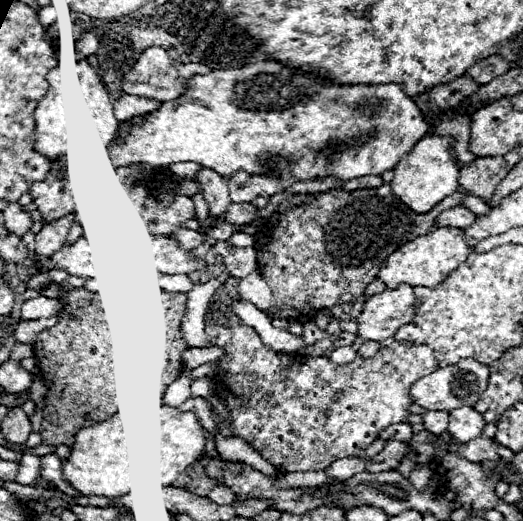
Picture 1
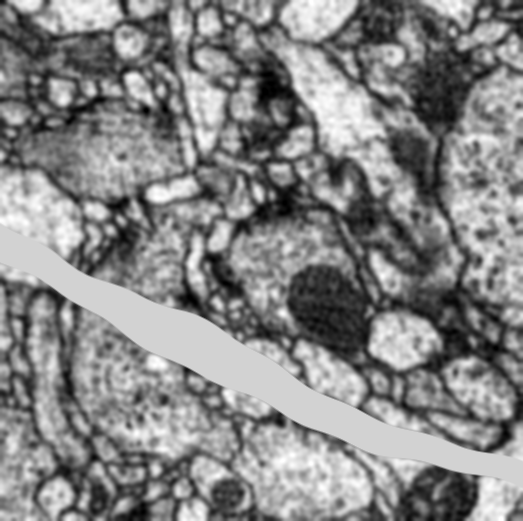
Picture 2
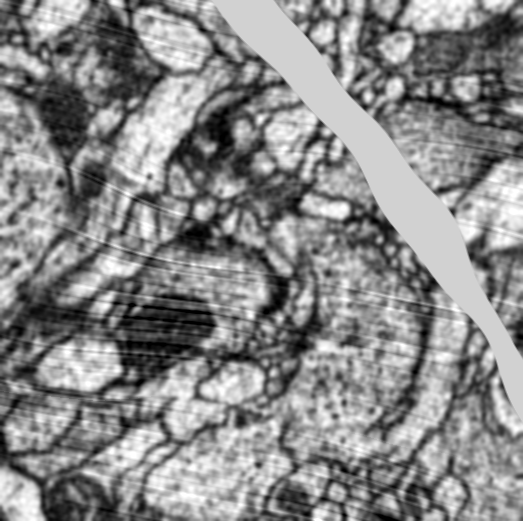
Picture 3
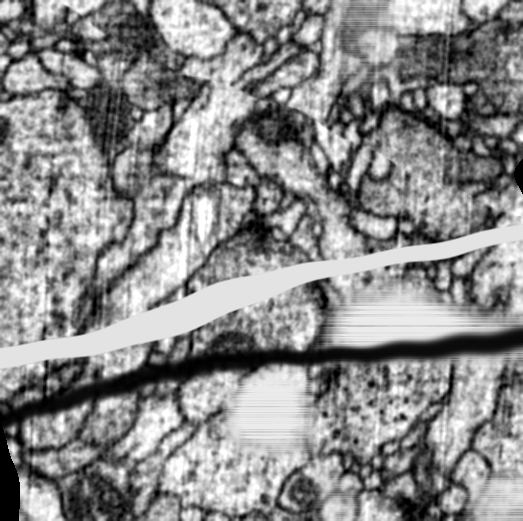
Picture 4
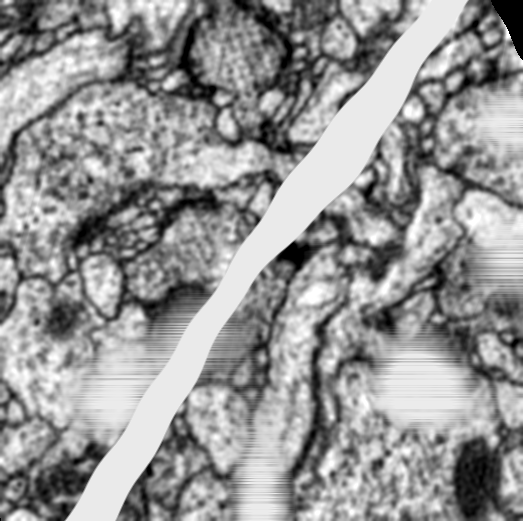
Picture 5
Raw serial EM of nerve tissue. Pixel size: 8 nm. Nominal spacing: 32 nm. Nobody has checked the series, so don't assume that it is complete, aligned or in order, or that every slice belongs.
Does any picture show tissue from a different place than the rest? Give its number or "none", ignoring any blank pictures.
none

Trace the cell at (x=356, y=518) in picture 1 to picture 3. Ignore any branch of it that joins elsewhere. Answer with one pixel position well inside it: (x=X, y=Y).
(x=450, y=495)

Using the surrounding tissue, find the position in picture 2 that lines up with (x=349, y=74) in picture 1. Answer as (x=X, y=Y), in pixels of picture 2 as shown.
(x=455, y=203)

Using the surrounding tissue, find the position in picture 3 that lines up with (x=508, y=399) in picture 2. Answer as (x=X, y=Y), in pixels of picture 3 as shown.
(x=13, y=427)

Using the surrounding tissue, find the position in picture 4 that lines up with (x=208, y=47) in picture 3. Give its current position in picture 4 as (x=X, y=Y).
(x=230, y=30)

